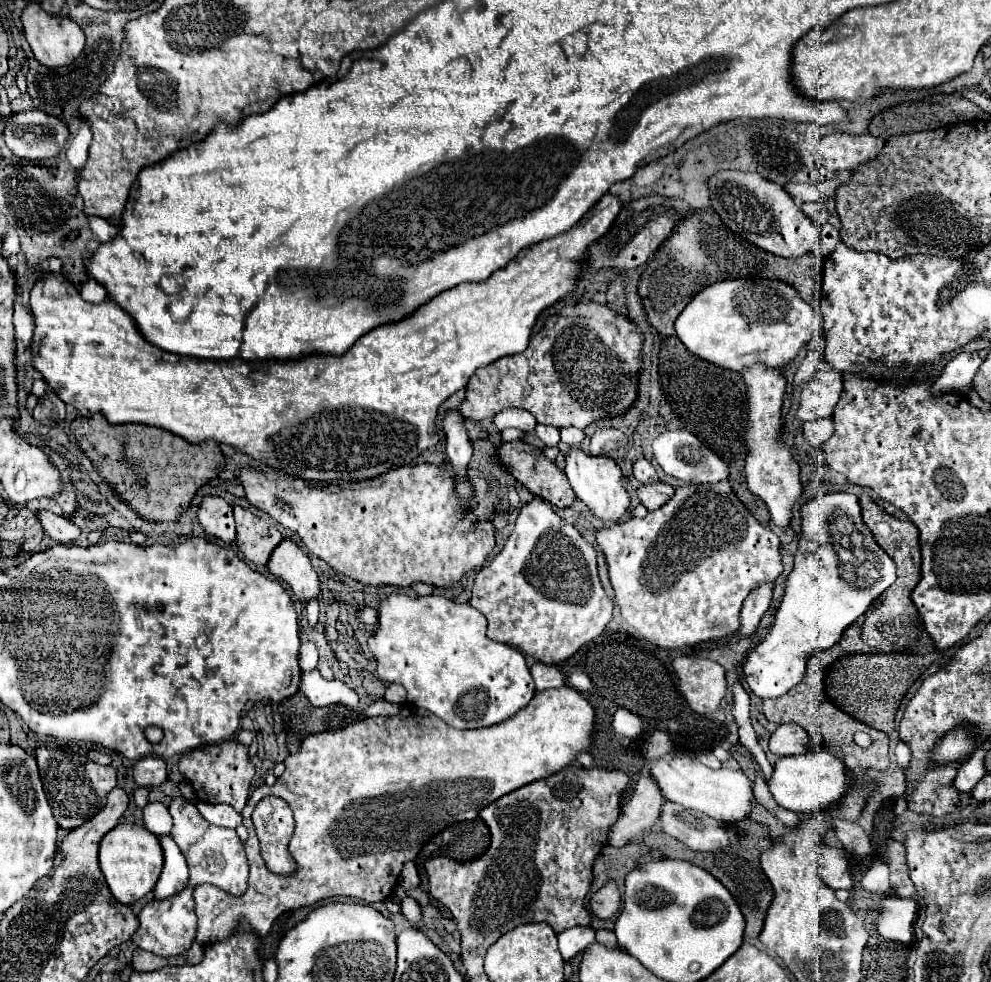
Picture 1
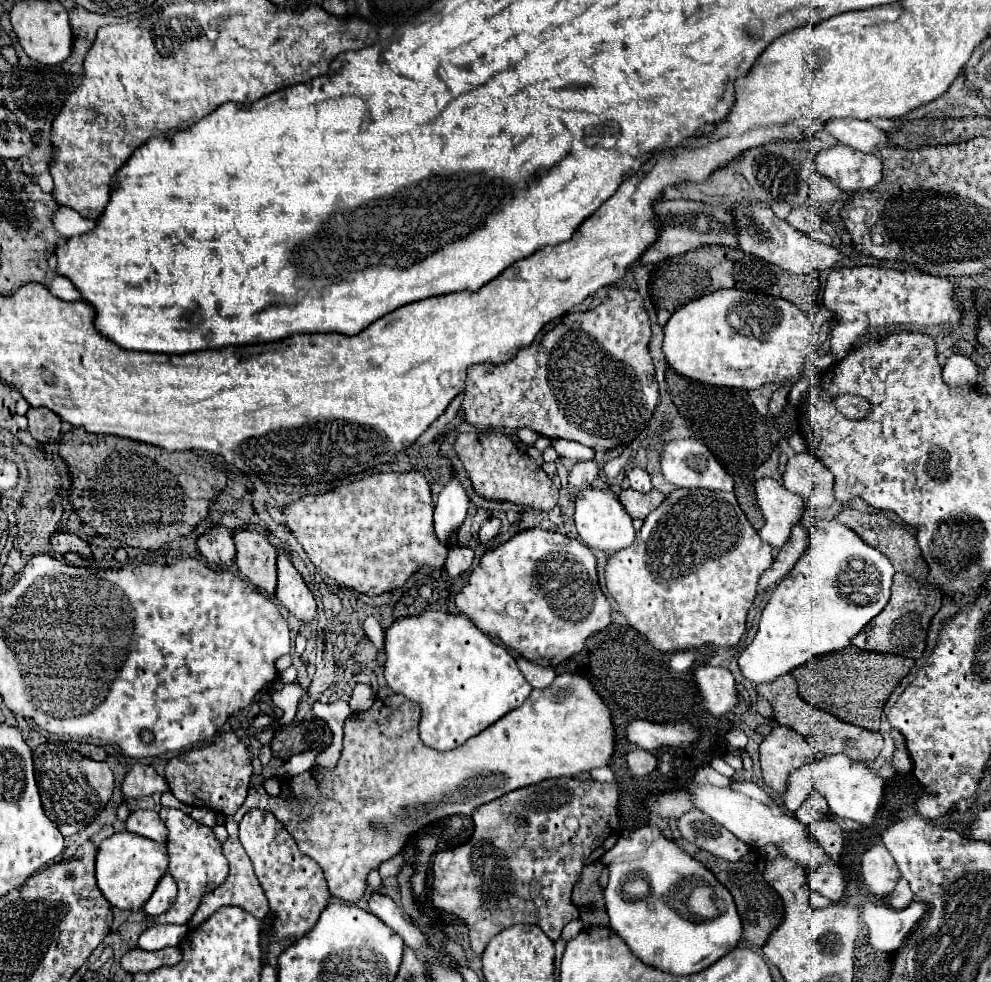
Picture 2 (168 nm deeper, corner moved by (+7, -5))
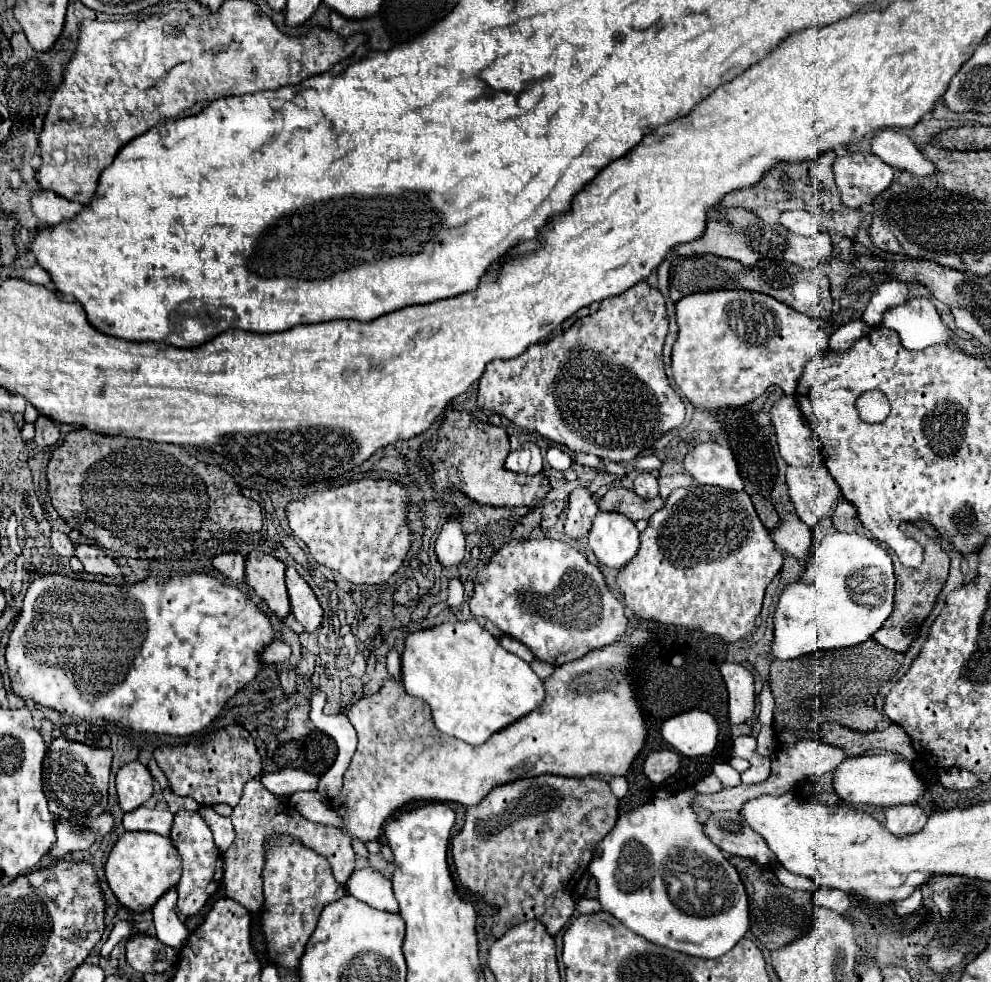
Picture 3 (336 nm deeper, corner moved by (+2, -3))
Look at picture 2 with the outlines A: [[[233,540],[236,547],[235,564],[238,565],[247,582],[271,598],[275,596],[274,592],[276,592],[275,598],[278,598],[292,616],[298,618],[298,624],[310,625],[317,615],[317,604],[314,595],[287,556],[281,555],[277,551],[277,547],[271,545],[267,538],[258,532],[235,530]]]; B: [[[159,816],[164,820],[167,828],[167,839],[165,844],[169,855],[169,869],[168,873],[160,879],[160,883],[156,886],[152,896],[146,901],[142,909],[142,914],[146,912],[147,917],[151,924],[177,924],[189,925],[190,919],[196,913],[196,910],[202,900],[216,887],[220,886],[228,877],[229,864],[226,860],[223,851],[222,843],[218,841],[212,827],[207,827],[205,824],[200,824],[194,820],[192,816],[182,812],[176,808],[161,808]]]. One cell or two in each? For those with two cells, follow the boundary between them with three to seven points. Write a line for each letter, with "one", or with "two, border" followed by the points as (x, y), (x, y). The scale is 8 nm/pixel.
A: two, border (279, 553), (276, 557), (276, 591)
B: two, border (168, 872), (176, 885), (175, 900), (165, 911), (149, 919)

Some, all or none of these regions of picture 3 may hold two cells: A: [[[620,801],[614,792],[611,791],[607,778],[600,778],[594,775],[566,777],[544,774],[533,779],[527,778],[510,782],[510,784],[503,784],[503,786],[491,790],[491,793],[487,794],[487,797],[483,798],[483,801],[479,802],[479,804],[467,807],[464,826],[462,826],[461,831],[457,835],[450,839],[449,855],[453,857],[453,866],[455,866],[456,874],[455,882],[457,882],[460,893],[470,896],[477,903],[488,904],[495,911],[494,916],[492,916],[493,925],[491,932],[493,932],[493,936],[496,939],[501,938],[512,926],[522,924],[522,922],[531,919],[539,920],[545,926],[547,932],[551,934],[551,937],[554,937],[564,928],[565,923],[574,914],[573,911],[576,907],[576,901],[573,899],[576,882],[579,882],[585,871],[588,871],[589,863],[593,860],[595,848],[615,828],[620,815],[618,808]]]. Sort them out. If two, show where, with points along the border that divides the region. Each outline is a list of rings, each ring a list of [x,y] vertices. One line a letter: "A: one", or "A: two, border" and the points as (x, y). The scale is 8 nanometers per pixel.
A: one

